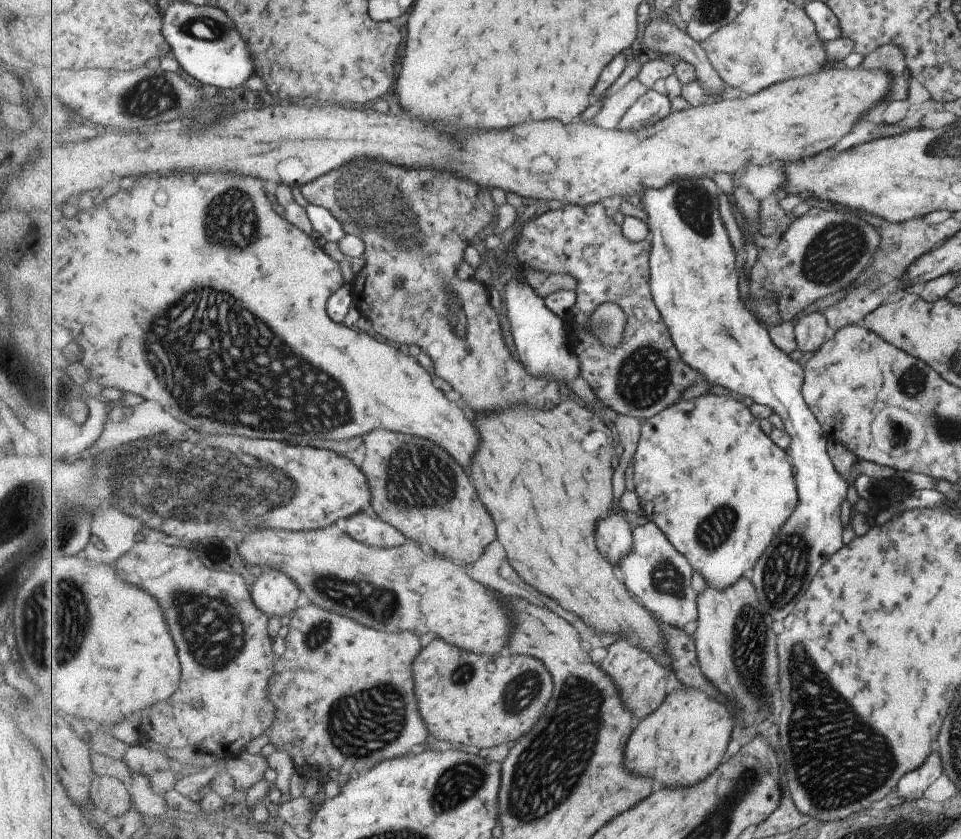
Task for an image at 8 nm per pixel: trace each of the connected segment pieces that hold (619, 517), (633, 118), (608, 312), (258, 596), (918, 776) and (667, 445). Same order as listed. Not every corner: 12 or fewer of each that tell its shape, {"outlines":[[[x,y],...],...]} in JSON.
{"outlines":[[[622,509],[597,524],[597,546],[616,569],[633,550]],[[649,89],[616,129],[641,130],[665,120],[671,98]],[[619,304],[597,306],[589,330],[603,346],[625,340],[627,314]],[[271,567],[250,590],[261,612],[297,610],[298,582]],[[931,752],[919,768],[899,778],[897,797],[919,800],[939,777],[941,760]],[[736,396],[643,422],[642,515],[717,590],[799,506]]]}

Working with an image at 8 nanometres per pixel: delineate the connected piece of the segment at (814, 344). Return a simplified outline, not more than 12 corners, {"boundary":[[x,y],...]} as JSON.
{"boundary":[[812,312],[794,321],[797,348],[815,352],[830,335]]}

